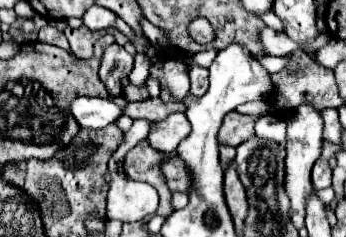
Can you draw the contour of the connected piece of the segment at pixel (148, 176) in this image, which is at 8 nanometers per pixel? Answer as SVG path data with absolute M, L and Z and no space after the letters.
M139 142L127 156L125 156L125 174L131 180L147 182L159 192L159 210L155 215L169 216L173 212L171 208L171 190L165 184L163 174L159 174L159 162L163 162L163 154L153 150L149 142Z

